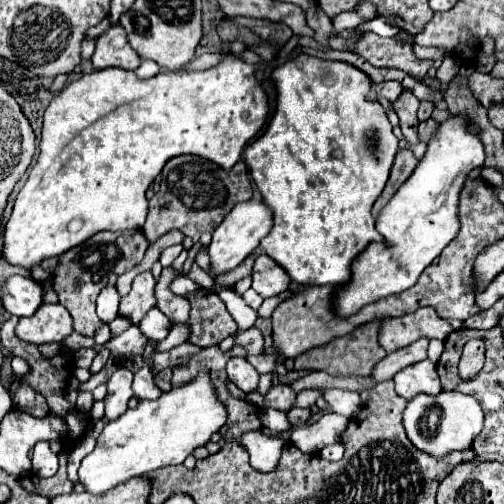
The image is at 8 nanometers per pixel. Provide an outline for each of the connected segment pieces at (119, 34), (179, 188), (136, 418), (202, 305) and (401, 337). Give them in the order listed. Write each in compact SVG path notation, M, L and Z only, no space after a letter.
M111 24L107 32L95 38L95 52L91 56L91 62L97 70L111 68L111 66L123 70L135 70L141 64L141 58L129 46L125 28L121 24Z
M175 156L163 166L161 178L159 192L149 200L149 214L143 226L149 242L159 240L171 228L181 230L195 242L195 234L213 232L235 204L247 202L253 196L253 186L243 160L239 160L233 170L225 172L201 156Z
M199 372L197 380L187 382L159 396L157 400L139 400L137 408L129 408L115 422L105 424L97 446L81 460L79 478L87 494L101 496L129 478L159 470L171 464L183 464L193 448L203 446L213 432L227 420L223 404L215 398L207 372Z
M193 292L187 294L187 298L191 300L191 316L187 322L191 328L189 342L207 348L237 332L235 320L231 318L223 300L217 294Z
M425 306L405 316L381 320L379 344L383 346L383 350L393 352L393 350L409 346L411 342L419 338L445 340L451 332L453 332L451 324L439 318L431 306Z

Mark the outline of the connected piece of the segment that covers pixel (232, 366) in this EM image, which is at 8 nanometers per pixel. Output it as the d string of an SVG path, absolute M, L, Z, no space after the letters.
M229 358L227 360L227 376L229 380L241 388L243 392L253 392L257 388L257 380L259 374L255 372L255 368L247 362L247 358Z

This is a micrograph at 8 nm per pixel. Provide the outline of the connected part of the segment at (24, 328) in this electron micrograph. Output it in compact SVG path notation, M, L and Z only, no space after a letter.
M43 304L33 316L21 318L15 334L23 342L63 342L73 332L73 318L61 304Z

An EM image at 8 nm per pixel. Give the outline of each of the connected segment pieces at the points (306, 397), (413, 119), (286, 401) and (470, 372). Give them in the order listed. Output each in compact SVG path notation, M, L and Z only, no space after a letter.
M315 388L315 390L301 390L297 394L297 406L299 408L311 408L311 406L315 406L315 400L321 394L323 394L323 390L319 390L319 388Z
M405 90L401 96L399 96L399 102L393 104L395 106L395 112L401 120L401 130L403 130L403 136L407 144L417 144L419 142L419 136L417 136L417 126L419 126L419 120L417 120L417 108L419 108L419 100L415 98L415 94L411 90Z
M279 384L279 386L271 386L269 392L265 394L265 408L277 408L277 410L291 410L295 406L295 392L291 390L291 386Z
M473 338L465 344L461 360L459 360L458 371L461 380L473 380L477 372L485 364L485 340L483 338Z

